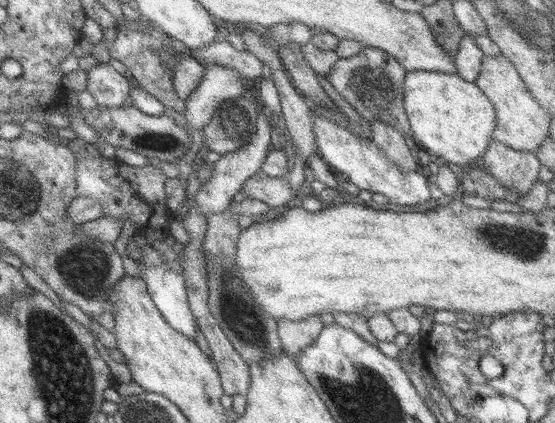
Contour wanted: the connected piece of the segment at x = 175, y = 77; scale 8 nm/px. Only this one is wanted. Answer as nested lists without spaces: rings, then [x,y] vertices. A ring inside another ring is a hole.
[[[177,47],[172,53],[172,59],[167,63],[176,95],[184,101],[200,82],[204,74],[204,66],[192,59],[188,50]]]

